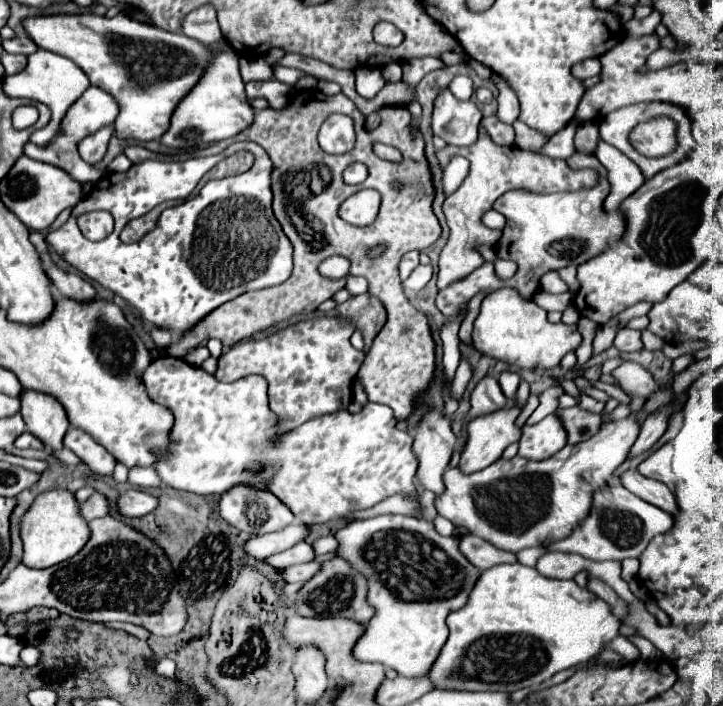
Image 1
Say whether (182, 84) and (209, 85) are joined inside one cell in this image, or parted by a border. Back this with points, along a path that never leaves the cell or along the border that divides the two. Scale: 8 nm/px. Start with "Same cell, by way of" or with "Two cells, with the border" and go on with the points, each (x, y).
Two cells, with the border (158, 140), (170, 129), (175, 109), (191, 92), (191, 89), (198, 85), (198, 80), (202, 77), (214, 53)

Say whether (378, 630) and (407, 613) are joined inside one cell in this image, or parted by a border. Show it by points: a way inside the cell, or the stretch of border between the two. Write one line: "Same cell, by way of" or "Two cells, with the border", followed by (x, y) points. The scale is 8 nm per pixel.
Same cell, by way of (392, 620)

